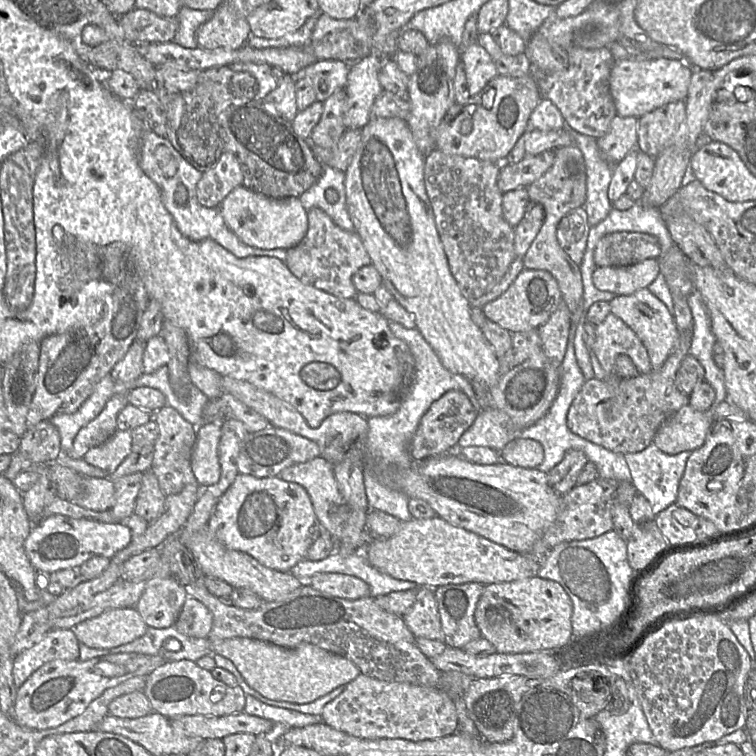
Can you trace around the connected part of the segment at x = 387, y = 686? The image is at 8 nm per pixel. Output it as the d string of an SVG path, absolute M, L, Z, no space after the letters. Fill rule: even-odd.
M360 673L349 682L344 691L327 703L321 713L321 721L351 736L363 739L405 739L423 741L442 738L458 731L456 704L442 688L378 680Z

